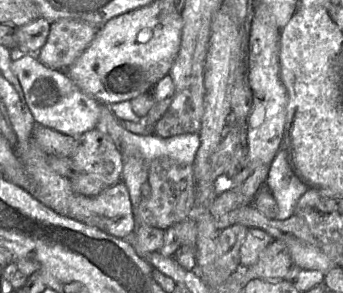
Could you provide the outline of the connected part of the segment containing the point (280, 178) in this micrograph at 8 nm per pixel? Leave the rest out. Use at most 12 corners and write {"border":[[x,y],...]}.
{"border":[[285,149],[270,164],[265,186],[277,203],[274,219],[294,214],[309,187]]}

